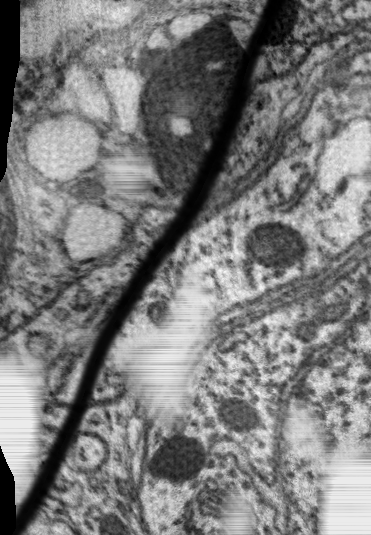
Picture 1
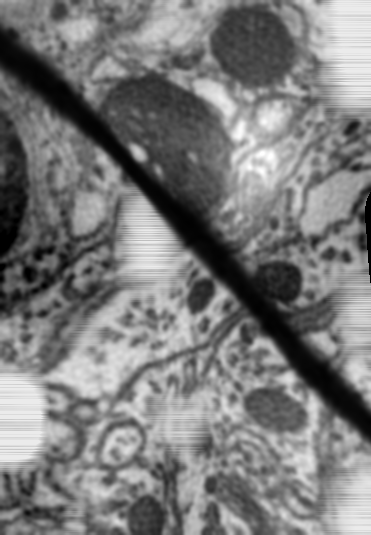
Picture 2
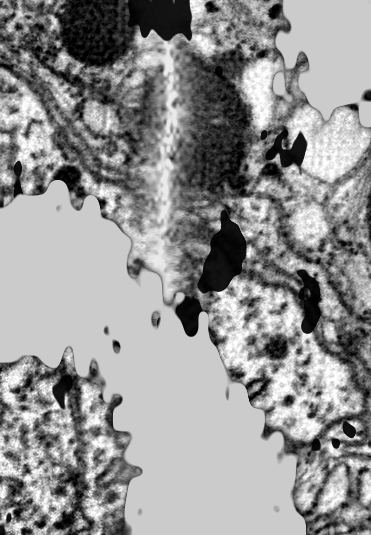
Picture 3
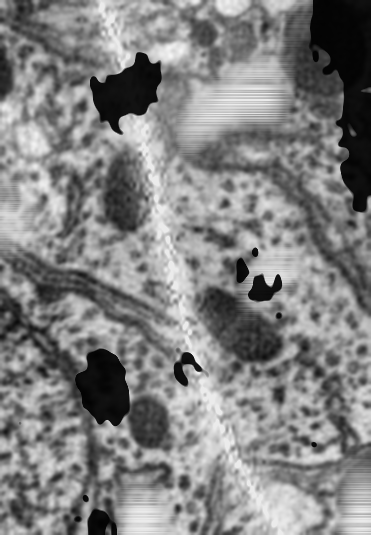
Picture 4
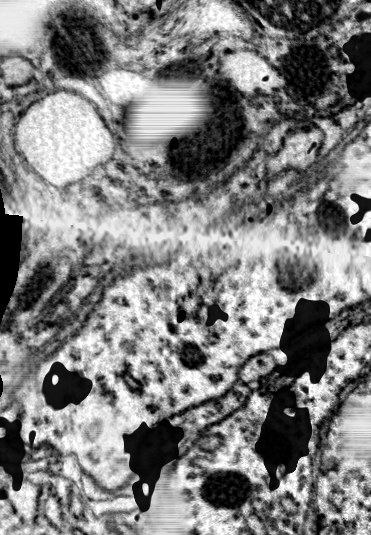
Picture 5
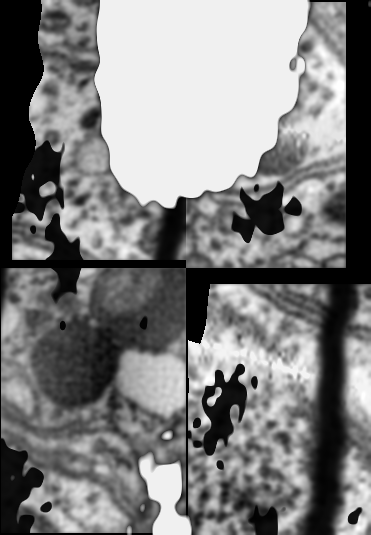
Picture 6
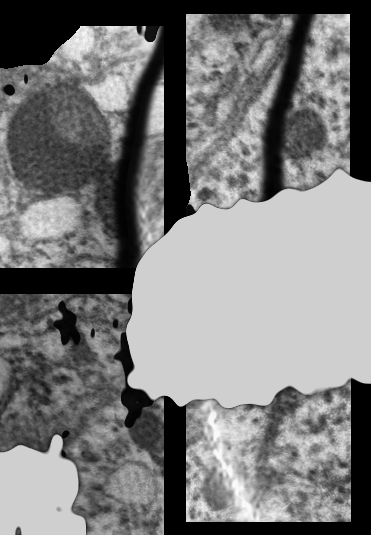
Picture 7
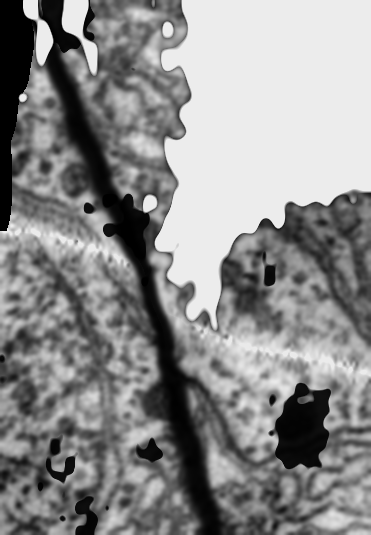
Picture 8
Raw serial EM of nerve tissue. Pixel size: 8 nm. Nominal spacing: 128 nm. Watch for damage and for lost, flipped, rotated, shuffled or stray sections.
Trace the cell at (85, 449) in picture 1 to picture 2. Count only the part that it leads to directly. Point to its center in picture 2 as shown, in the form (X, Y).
(125, 443)

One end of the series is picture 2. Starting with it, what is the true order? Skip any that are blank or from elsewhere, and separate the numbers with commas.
2, 1, 3, 5, 8, 6, 7, 4

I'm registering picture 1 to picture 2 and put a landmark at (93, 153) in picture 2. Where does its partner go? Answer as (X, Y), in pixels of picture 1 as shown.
(103, 183)

